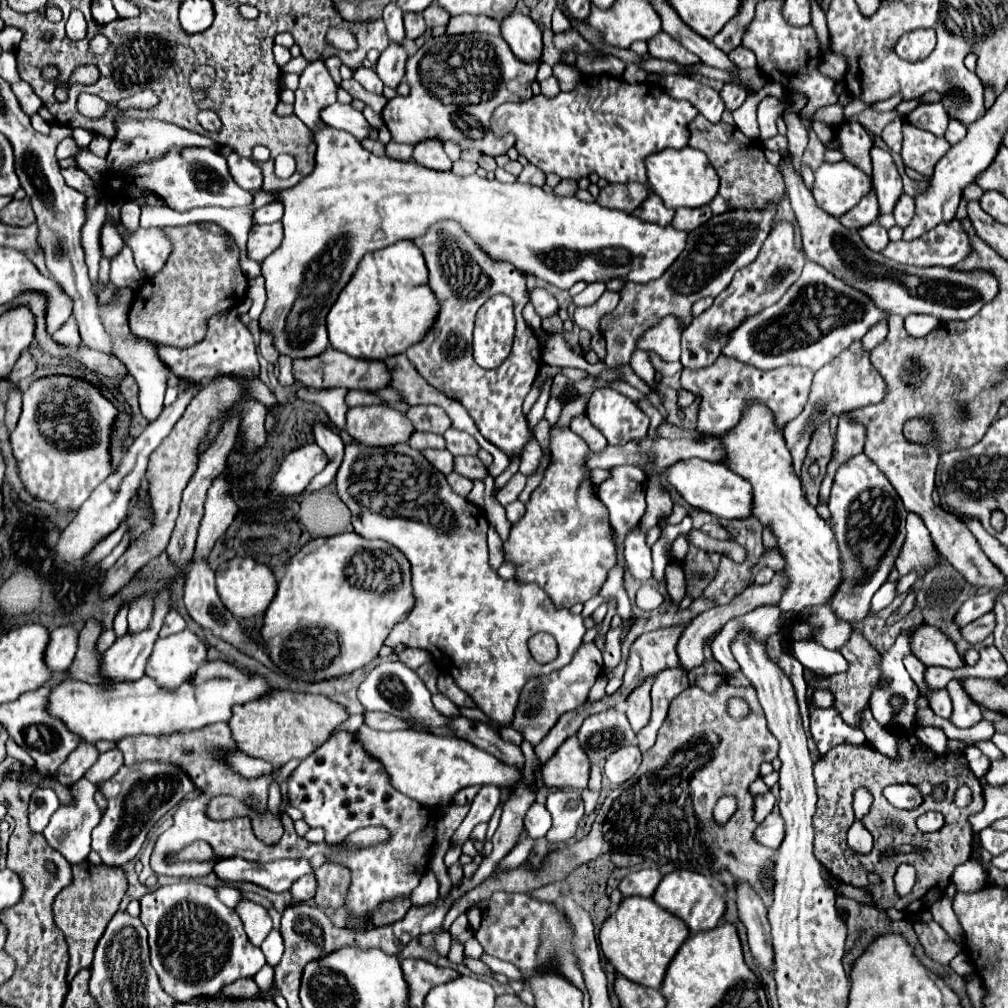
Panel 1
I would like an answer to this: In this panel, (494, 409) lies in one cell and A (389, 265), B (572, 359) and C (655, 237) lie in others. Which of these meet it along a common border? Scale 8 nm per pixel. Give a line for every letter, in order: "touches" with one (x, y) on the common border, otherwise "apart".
A: touches (432, 293)
B: touches (541, 352)
C: touches (475, 242)

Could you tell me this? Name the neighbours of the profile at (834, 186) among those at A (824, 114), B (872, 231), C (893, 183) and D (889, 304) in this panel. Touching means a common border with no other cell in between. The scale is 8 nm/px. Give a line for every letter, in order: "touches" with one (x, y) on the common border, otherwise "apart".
A: apart
B: apart
C: touches (871, 181)
D: touches (821, 207)

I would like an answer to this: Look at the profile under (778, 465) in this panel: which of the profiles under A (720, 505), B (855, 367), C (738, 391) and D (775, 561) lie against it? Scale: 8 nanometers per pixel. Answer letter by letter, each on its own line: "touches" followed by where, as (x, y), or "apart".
A: touches (747, 480)
B: touches (790, 455)
C: touches (743, 413)
D: touches (783, 557)

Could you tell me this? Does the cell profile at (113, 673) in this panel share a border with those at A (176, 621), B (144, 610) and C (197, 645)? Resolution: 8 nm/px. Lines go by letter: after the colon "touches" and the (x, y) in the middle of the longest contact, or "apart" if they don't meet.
A: touches (163, 623)
B: touches (148, 624)
C: touches (150, 656)

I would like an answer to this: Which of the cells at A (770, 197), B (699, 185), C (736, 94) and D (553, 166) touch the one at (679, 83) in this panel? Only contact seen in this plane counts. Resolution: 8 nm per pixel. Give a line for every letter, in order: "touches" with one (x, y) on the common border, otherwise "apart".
A: touches (708, 120)
B: apart
C: touches (723, 100)
D: touches (679, 99)

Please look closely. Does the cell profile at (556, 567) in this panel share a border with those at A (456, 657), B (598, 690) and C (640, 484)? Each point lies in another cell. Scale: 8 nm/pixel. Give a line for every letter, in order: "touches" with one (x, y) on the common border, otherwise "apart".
A: touches (544, 591)
B: apart
C: touches (606, 508)

